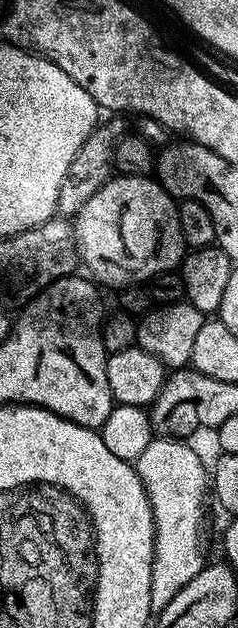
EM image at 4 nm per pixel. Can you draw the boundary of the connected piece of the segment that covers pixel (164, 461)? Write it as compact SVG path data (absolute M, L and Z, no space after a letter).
M158 436L140 453L136 461L138 475L146 486L150 507L154 509L154 563L152 564L151 611L160 612L190 583L208 558L202 555L202 517L208 498L208 466L189 446L177 437Z

